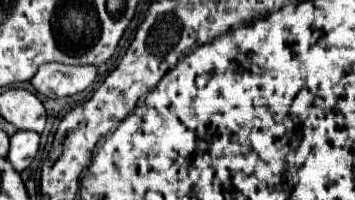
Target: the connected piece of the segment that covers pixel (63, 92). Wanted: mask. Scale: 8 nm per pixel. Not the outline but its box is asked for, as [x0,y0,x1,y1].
[30,64,98,98]

